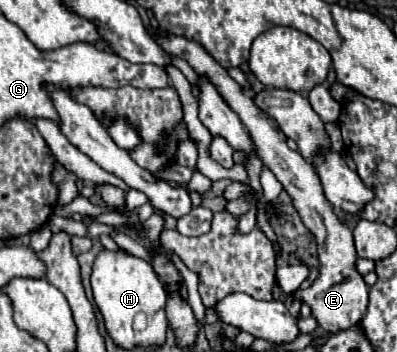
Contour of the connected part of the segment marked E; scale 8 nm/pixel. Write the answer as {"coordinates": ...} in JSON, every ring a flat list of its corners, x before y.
{"coordinates":[[169,32,155,34,155,40,165,52,187,60,197,74,207,76,219,88,225,102,231,106,233,112,237,112,243,126,247,128,247,132,249,132,249,136,251,136,251,140,253,140,253,144,257,148,257,154,261,156,263,164,281,182,285,192,291,196,293,206,299,212,303,224,315,234,317,250,319,250,319,276,309,288,291,292,291,298,301,300,303,304,307,304,311,308,311,312,313,312,313,318,319,322,319,328,325,330,327,334,335,334,335,332,349,330,351,326,355,326,361,320,361,316,365,316,365,312,367,312,369,286,365,284,363,276,355,270,357,252,355,252,355,244,353,244,353,232,335,214,333,206,325,198,323,188,321,188,321,180,317,180,317,172,313,172,311,162,307,162,297,150,291,150,285,144,287,138,277,128,275,120,271,116,267,116,265,112,261,112,261,108,257,108,253,104,253,98,243,94,243,88,225,72,225,68,221,68,221,64,217,64,209,56,209,52,205,52,205,48,201,48,201,44,197,44,193,40,187,40,183,36,173,36]]}

